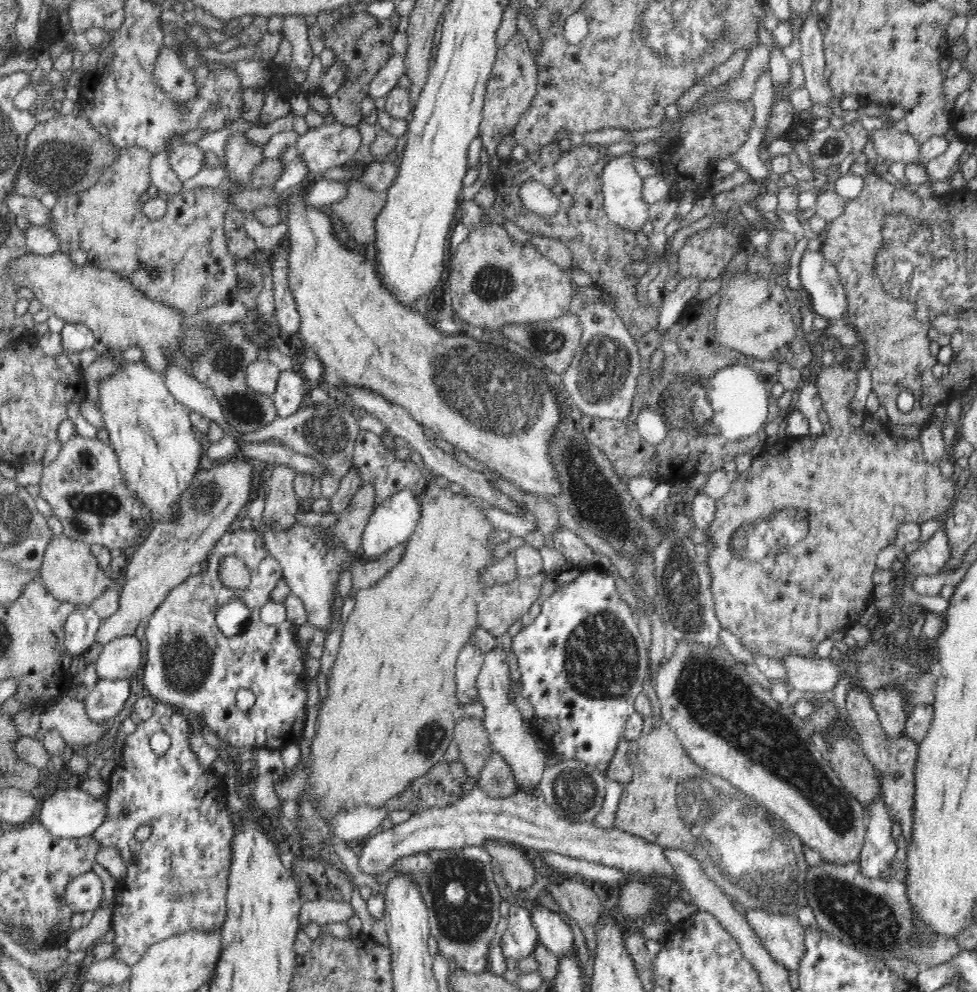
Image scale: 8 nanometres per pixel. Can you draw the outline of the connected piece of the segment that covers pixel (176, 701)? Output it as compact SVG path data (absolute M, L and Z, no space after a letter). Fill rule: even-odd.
M254 529L227 531L215 544L213 551L205 559L205 569L187 576L184 582L175 586L166 596L163 604L147 620L146 626L146 666L144 666L145 692L156 702L171 705L177 712L184 712L195 719L201 716L206 729L214 733L224 745L237 749L278 749L297 743L303 737L306 719L307 684L310 680L305 670L305 657L295 628L290 624L268 626L261 622L262 606L270 602L270 592L283 578L282 567L262 545L262 539ZM234 554L245 561L250 572L250 584L244 590L224 587L218 579L218 565L222 556ZM232 600L242 601L251 611L249 629L238 636L226 637L216 625L218 610ZM240 689L252 690L256 696L254 705L246 712L236 707L236 692Z

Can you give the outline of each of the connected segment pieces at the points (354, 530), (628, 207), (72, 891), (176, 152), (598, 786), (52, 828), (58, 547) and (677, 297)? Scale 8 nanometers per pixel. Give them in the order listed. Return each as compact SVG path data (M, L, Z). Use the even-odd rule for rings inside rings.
M364 482L360 489L351 498L349 505L340 513L338 521L333 524L333 532L335 532L335 538L343 542L343 547L347 548L349 554L354 554L354 558L357 559L357 555L360 555L361 538L369 521L369 516L375 510L375 498L376 493L374 490L373 482Z
M629 155L612 157L612 160L604 166L603 176L603 204L606 215L613 222L627 232L636 234L643 232L643 224L648 220L648 203L644 202L643 179L633 166L633 158Z
M93 870L75 876L65 890L65 902L76 914L90 912L100 906L103 901L103 883Z
M183 136L171 139L171 144L166 148L169 152L169 164L182 184L196 176L205 167L205 154L198 144L183 144Z
M563 760L545 767L539 789L544 801L556 814L571 823L590 822L603 809L606 798L607 775L580 760Z
M79 786L65 789L59 788L50 798L42 801L39 812L34 818L34 822L40 823L50 834L60 838L75 839L92 835L93 832L103 823L107 815L106 794L99 798L90 795L88 791Z
M64 534L50 539L44 551L38 576L52 597L58 601L69 602L76 607L91 605L100 597L106 586L112 584L112 578L108 577L105 570L97 564L91 545L72 540Z
M693 276L682 277L674 291L664 293L657 326L659 330L666 331L680 320L684 307L700 289L701 282L702 279Z

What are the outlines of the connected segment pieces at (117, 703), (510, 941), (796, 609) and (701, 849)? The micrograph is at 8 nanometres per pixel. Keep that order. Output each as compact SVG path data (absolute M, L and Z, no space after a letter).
M99 680L84 698L86 714L93 722L102 722L122 712L130 694L130 680Z
M512 905L507 920L500 944L503 956L519 961L533 954L538 938L531 914L522 906Z
M826 367L826 370L824 370L824 372L826 372L826 378L828 378L828 380L815 381L820 395L820 401L822 401L822 409L826 411L826 414L829 418L831 433L829 435L825 435L824 433L822 433L821 435L808 434L801 437L791 437L790 435L786 434L786 436L780 439L778 442L773 442L772 444L765 444L758 456L754 457L750 468L747 471L744 471L739 474L735 478L735 480L731 482L731 486L728 492L724 496L722 496L722 498L718 498L718 500L715 500L712 522L710 522L708 526L706 526L706 529L702 530L708 537L713 538L713 540L715 541L715 547L712 549L708 549L709 557L707 558L706 563L708 563L709 572L710 575L712 575L711 589L715 601L715 614L717 615L720 625L722 626L722 628L729 630L734 636L738 637L738 639L742 641L743 647L746 650L750 651L753 655L754 652L756 652L757 654L762 654L775 658L775 660L778 661L783 661L783 658L788 653L790 653L790 655L800 655L805 657L810 656L810 654L816 652L818 645L825 639L828 639L834 632L842 629L846 630L849 626L853 626L854 624L856 624L856 620L858 620L860 614L862 614L862 611L867 608L869 602L873 601L874 584L872 583L872 573L874 572L874 570L876 570L876 568L878 568L876 567L876 555L885 546L888 546L888 544L891 544L893 542L896 536L896 527L899 527L902 523L908 522L921 524L932 518L944 515L944 512L949 512L952 506L952 502L955 498L955 494L958 490L958 487L955 483L955 479L944 477L940 473L940 469L938 469L938 466L926 462L926 459L924 458L923 446L919 439L896 439L896 437L888 434L888 431L886 431L884 425L880 425L876 420L874 420L873 415L862 410L856 410L856 412L854 410L851 410L850 402L852 398L854 398L854 393L857 390L857 380L832 380L832 378L830 378L830 372L828 372L828 370L830 370L830 368L828 367Z
M650 716L643 719L643 730L640 739L637 741L638 755L636 760L636 766L632 775L632 780L625 785L625 789L621 794L616 812L615 812L615 828L624 832L629 832L637 837L645 838L654 844L658 844L661 847L668 849L674 848L680 850L693 850L693 855L700 859L705 869L705 873L712 879L715 884L728 895L731 900L738 901L746 909L762 909L773 913L780 913L785 915L795 915L798 908L804 906L807 901L805 900L804 891L802 886L805 880L805 868L804 861L804 843L801 842L800 836L796 832L792 832L786 823L776 814L764 808L760 803L756 802L753 798L746 796L743 791L739 791L734 788L727 780L724 780L718 775L714 775L710 772L706 772L700 768L690 756L685 752L685 749L676 737L675 732L665 723L665 720L661 716Z

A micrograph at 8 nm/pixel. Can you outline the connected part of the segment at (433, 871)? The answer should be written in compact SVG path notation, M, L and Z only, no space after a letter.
M480 846L455 849L432 849L399 858L391 867L373 877L380 886L380 894L367 900L372 918L382 918L385 913L385 891L396 872L409 872L416 883L429 914L430 934L437 942L437 951L449 962L456 964L456 970L464 973L485 971L488 944L496 934L500 918L501 897L492 873L491 856Z

